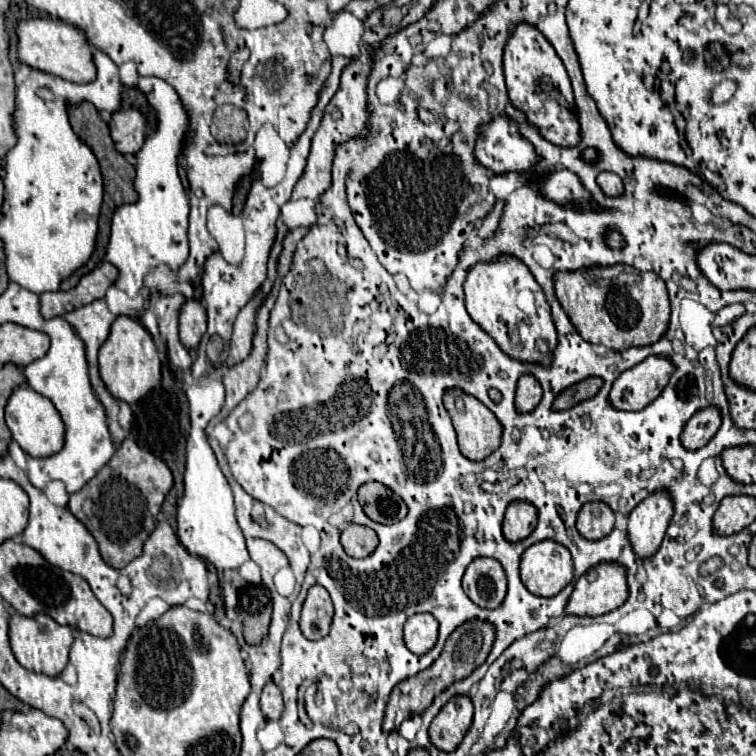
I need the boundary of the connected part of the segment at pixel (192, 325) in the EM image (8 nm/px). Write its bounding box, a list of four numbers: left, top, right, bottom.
[180,301,206,351]

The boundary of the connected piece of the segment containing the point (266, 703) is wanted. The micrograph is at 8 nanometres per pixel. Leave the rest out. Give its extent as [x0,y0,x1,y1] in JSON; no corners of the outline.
[260,681,284,721]

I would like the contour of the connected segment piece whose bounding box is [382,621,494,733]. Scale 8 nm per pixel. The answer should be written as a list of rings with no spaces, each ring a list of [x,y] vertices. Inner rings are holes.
[[[466,621],[464,625],[460,625],[448,637],[440,657],[428,669],[420,671],[416,677],[410,677],[394,687],[386,713],[384,713],[384,723],[382,723],[384,733],[398,731],[398,727],[402,725],[404,719],[410,719],[412,715],[422,715],[432,705],[432,699],[436,695],[440,695],[440,691],[448,689],[452,683],[458,683],[460,679],[466,679],[478,665],[482,665],[486,661],[486,657],[492,649],[492,643],[494,643],[494,627],[490,623]]]

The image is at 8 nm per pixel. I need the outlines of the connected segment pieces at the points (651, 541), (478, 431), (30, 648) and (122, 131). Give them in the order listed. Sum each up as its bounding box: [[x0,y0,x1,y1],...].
[[628,491,674,559],[444,389,500,459],[10,613,74,677],[110,109,146,155]]

